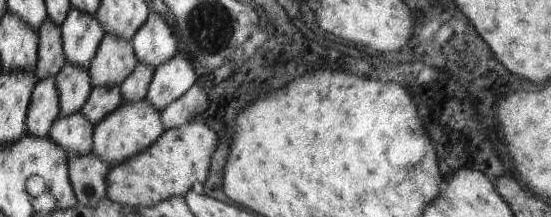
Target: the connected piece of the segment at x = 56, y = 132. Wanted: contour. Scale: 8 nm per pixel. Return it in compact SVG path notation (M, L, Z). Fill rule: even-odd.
M77 112L72 116L59 117L53 124L50 140L59 146L69 158L71 155L85 155L92 152L94 128Z

